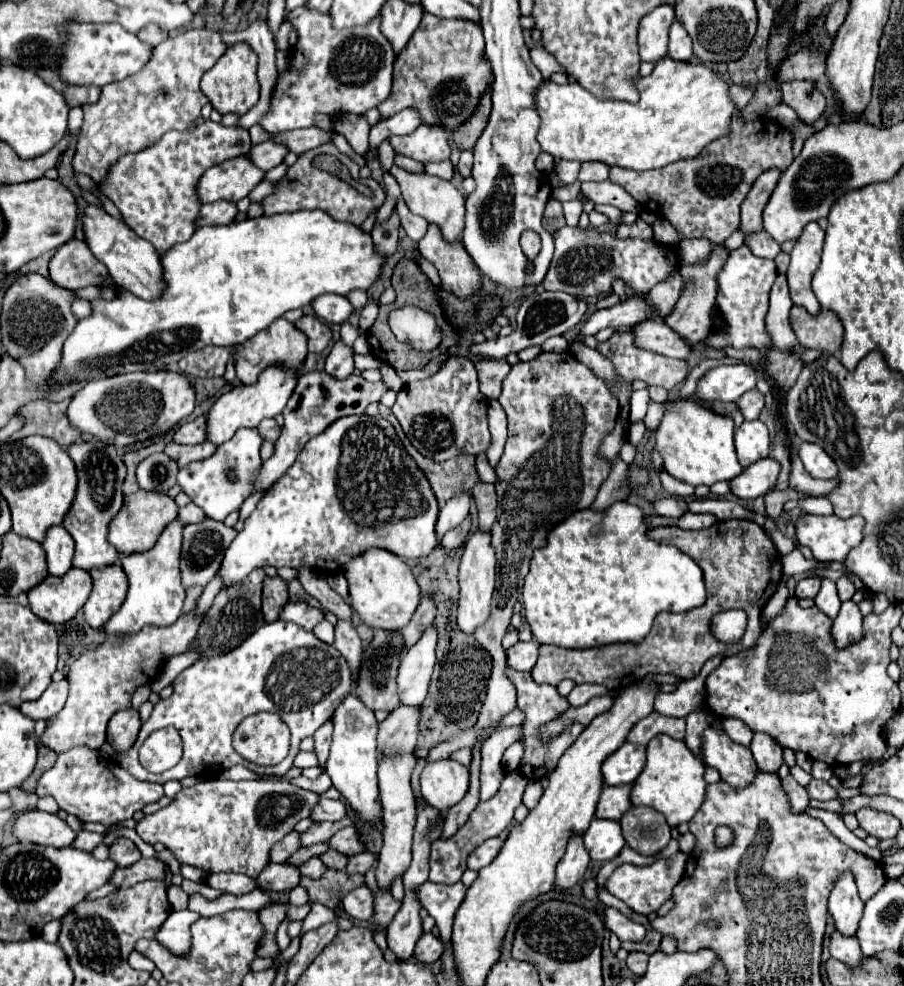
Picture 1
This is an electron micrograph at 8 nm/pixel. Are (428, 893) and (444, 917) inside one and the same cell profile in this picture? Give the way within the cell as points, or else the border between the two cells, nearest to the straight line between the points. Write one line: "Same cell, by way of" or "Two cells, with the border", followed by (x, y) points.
Same cell, by way of (441, 914)

